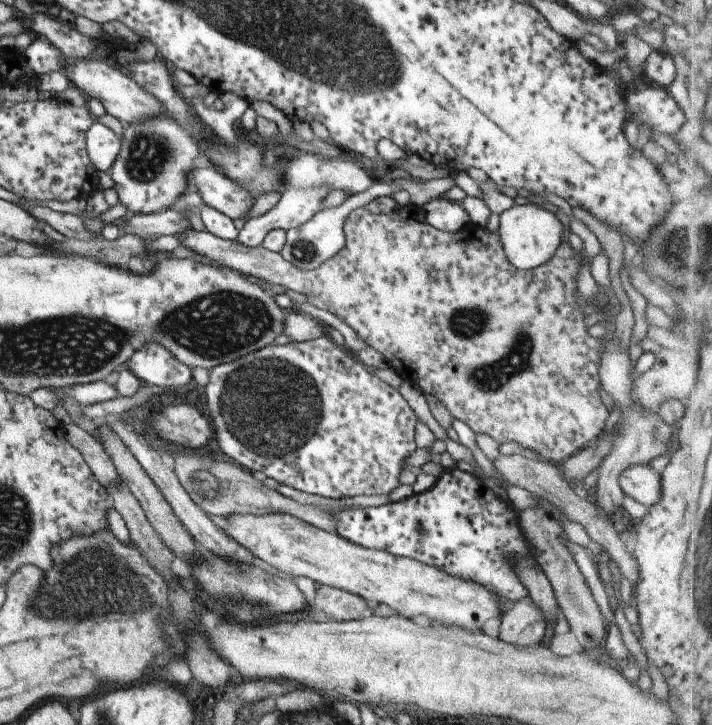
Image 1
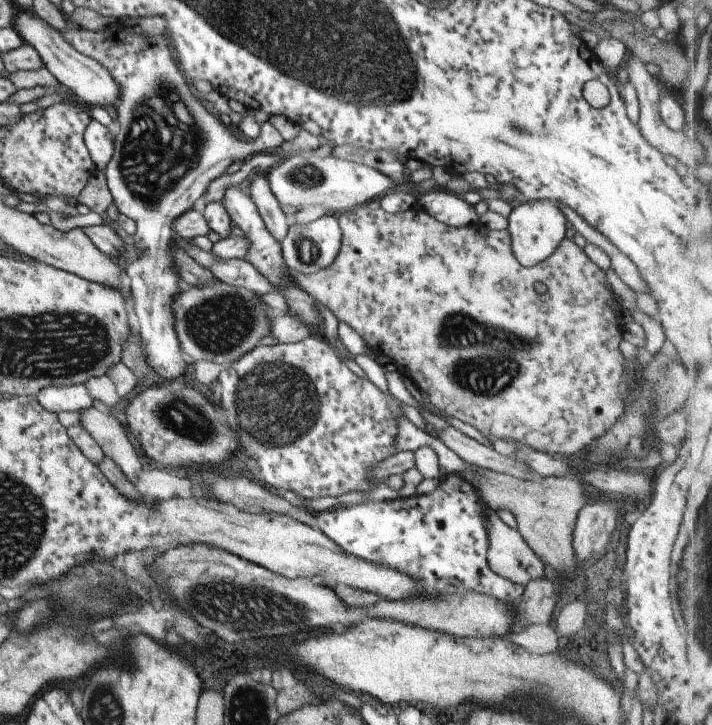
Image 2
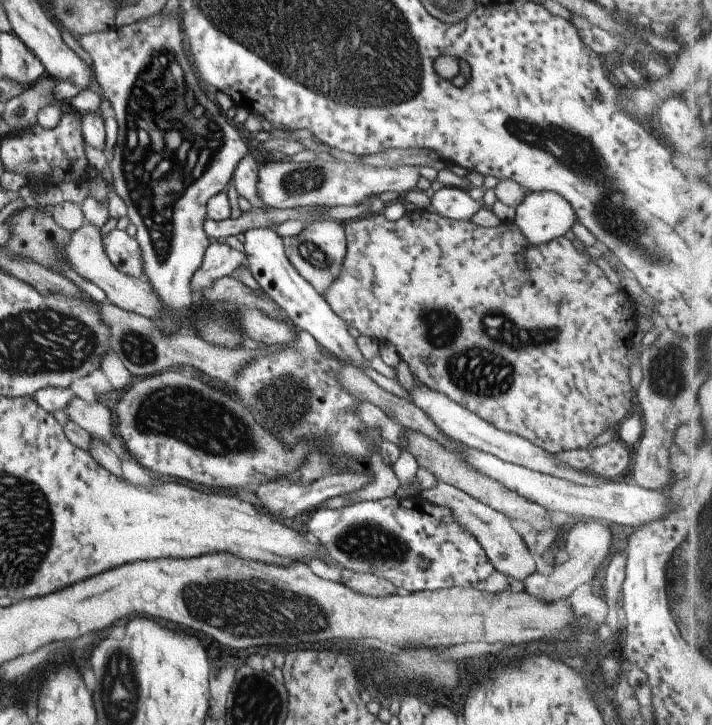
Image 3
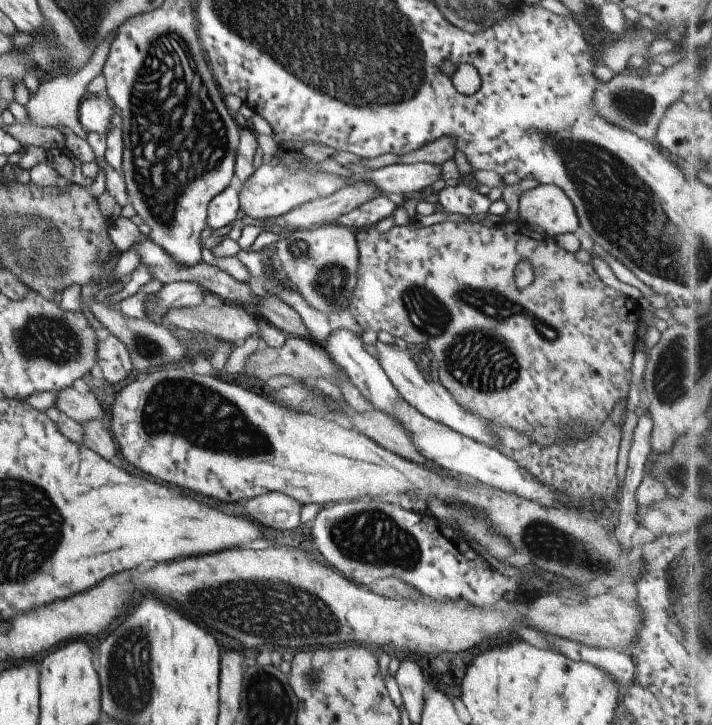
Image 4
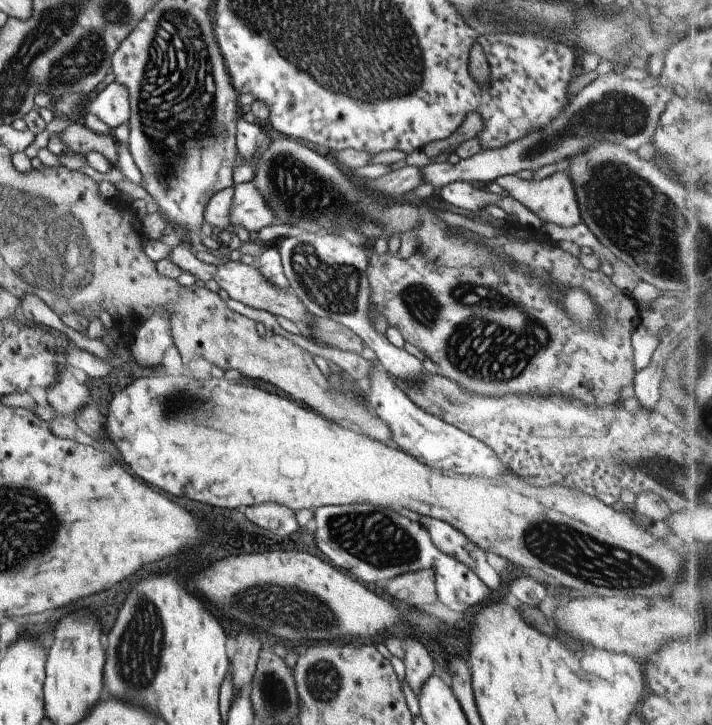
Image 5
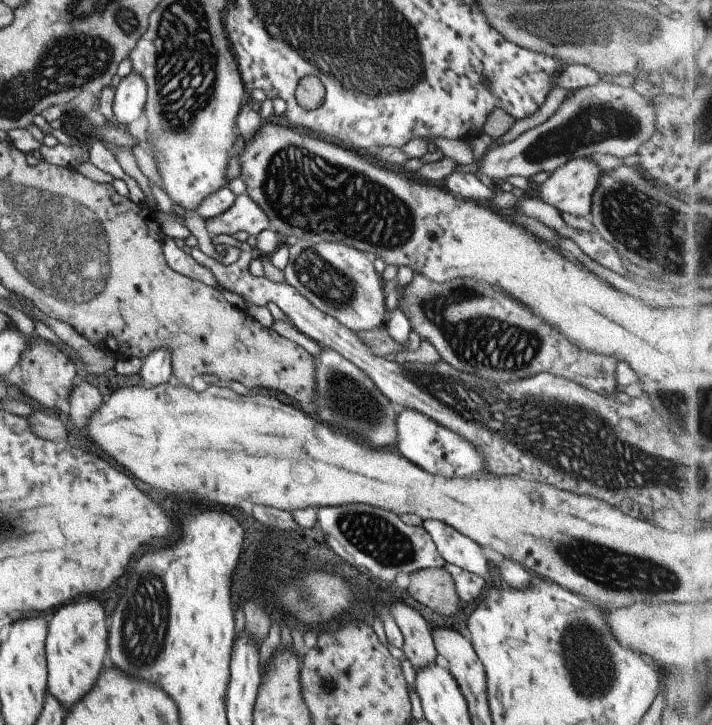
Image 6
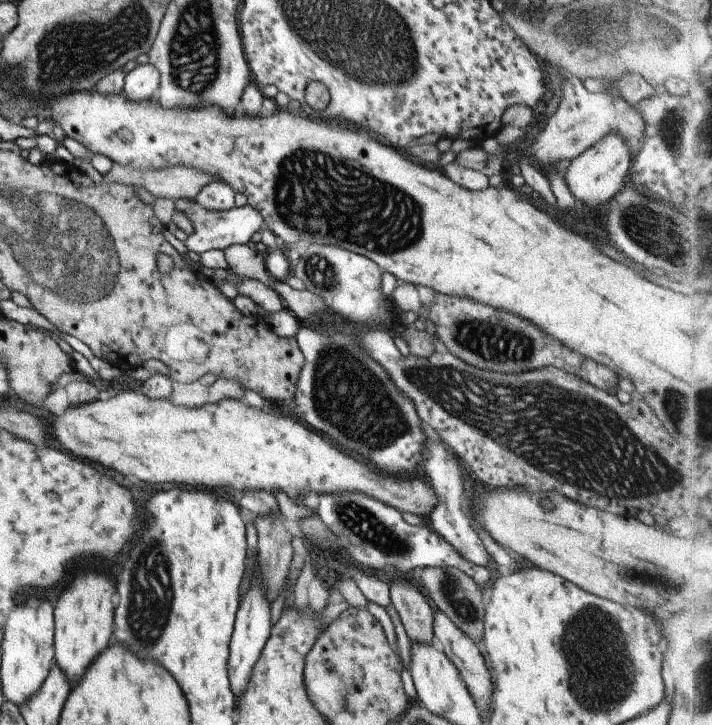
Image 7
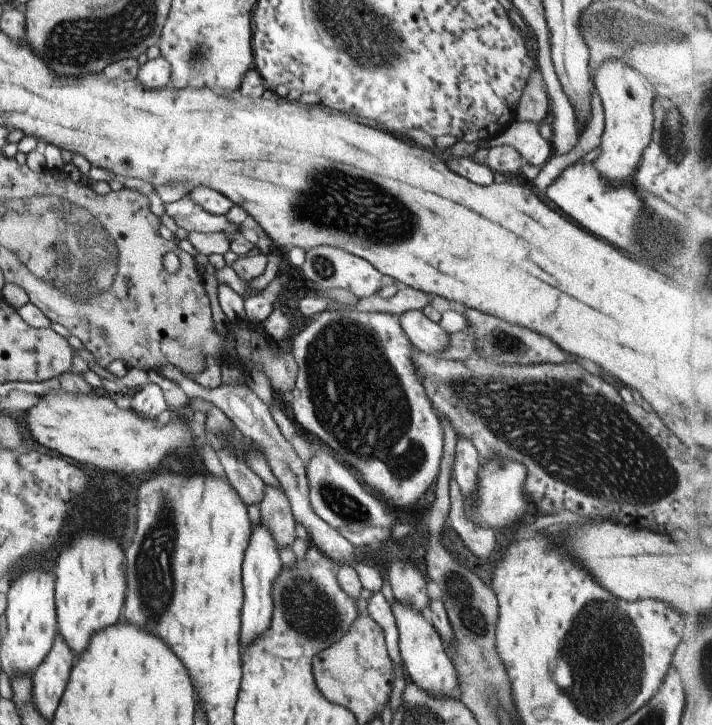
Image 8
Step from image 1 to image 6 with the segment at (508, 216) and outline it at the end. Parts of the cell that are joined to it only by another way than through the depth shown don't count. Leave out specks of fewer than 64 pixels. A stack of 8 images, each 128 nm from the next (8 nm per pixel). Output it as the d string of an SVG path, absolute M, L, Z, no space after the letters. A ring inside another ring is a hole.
M589 156L578 157L576 160L570 160L554 172L551 172L550 177L544 182L540 183L538 188L532 188L532 184L528 182L527 178L523 176L510 176L507 179L514 191L521 196L528 196L529 198L540 198L550 206L554 206L561 214L572 214L572 216L584 216L590 221L592 218L592 194L596 192L598 180L604 174L604 170L600 168Z

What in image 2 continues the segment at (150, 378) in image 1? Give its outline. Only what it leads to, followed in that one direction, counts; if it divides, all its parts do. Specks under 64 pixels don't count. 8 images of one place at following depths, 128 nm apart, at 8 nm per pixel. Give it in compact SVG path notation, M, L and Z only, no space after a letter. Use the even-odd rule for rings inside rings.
M113 21L106 30L100 32L92 32L79 27L74 30L68 28L61 34L64 40L70 46L74 46L80 54L102 64L122 90L118 102L115 103L120 130L114 138L114 154L107 165L105 178L116 208L120 213L132 219L137 227L136 234L129 239L139 254L130 260L124 271L132 281L129 292L138 317L139 338L145 362L150 370L156 372L162 380L172 382L179 376L183 376L187 367L173 330L173 313L171 312L173 296L178 291L182 291L178 283L179 277L172 267L173 259L169 254L170 247L178 247L172 242L172 238L176 237L171 230L172 222L179 215L191 210L194 202L204 195L210 182L224 174L234 161L244 160L259 152L264 153L270 148L278 148L285 141L269 121L261 123L260 135L248 143L234 138L224 128L225 125L221 120L214 118L194 98L186 80L176 68L174 52L164 35L146 39L138 35L138 32L132 32L131 27L123 26L119 21Z

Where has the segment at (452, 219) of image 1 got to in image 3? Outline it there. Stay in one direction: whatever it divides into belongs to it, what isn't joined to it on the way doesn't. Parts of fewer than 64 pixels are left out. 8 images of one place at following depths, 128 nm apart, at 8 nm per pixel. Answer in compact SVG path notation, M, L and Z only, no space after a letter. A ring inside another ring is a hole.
M445 186L434 193L430 210L447 219L470 221L480 208L487 208L484 200L474 200L464 188Z

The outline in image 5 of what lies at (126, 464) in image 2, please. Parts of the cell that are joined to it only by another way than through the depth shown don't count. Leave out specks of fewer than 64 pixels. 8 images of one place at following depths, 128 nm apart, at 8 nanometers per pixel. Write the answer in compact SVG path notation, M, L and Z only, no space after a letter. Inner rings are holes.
M65 362L58 364L55 384L46 388L47 401L57 415L73 416L82 406L91 402L91 392L67 370Z

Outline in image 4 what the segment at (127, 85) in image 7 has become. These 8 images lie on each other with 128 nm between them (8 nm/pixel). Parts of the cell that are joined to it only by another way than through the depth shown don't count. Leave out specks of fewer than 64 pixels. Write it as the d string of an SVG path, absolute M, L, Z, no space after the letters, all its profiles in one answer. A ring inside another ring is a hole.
M87 95L79 108L80 124L88 133L106 134L111 128L115 107L107 96Z

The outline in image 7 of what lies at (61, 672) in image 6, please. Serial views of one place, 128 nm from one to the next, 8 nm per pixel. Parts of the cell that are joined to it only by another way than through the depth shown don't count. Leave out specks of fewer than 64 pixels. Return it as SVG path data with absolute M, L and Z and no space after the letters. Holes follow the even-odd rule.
M94 566L94 572L80 574L74 580L74 584L70 584L70 588L66 588L56 602L56 607L54 607L54 650L56 650L54 660L71 684L78 682L84 676L86 668L94 662L94 658L112 643L110 636L112 636L114 611L116 610L114 590L116 588L112 584L112 580L104 574L100 574L100 570L96 570L96 566Z

